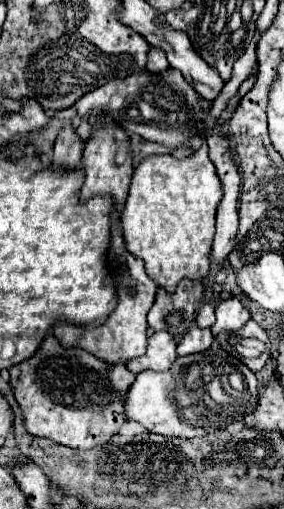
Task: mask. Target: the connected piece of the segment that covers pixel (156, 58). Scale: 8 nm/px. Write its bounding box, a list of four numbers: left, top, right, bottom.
[147,47,169,73]

